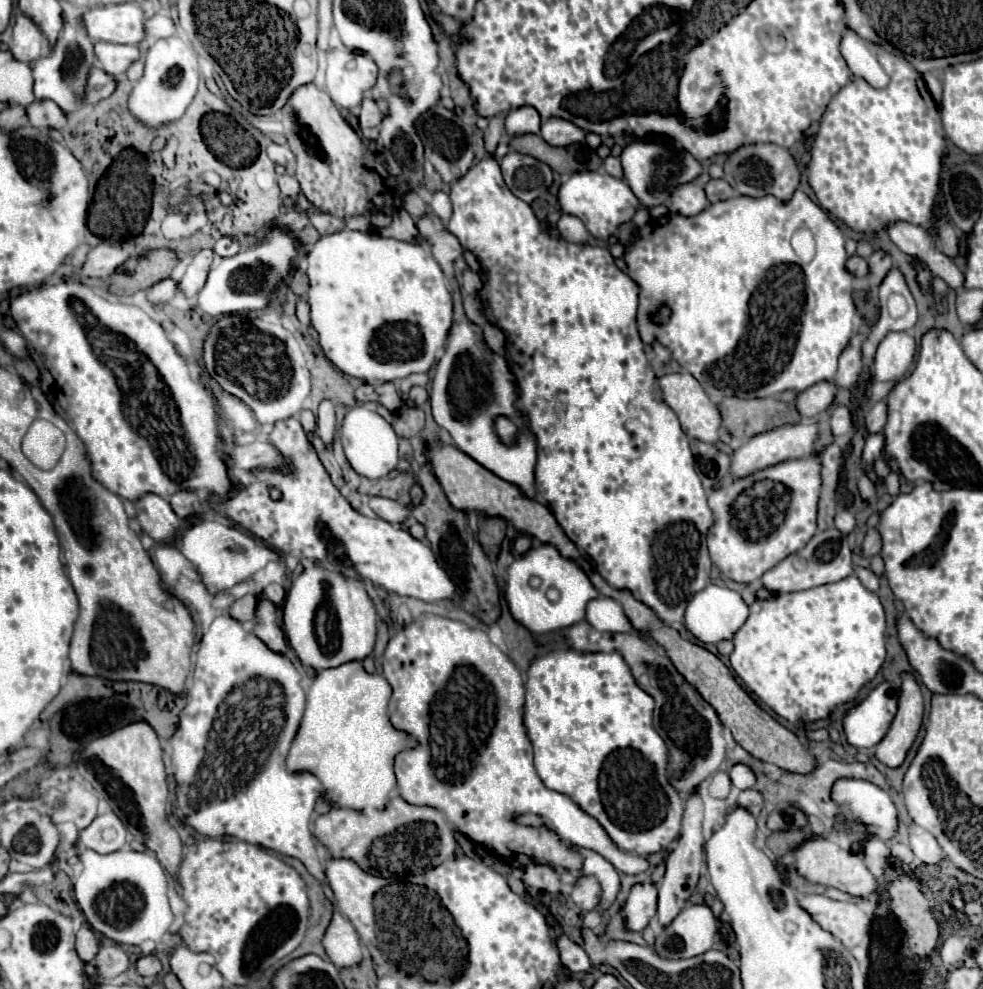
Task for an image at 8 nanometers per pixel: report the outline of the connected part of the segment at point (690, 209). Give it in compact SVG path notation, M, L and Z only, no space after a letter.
M689 182L689 184L681 184L681 188L673 190L669 210L683 214L683 216L695 216L695 214L703 212L707 204L709 202L705 198L703 188L695 182Z

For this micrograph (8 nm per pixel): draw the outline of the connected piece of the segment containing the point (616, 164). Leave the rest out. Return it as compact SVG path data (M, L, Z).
M609 156L609 158L605 160L603 168L605 168L605 172L607 172L607 174L611 174L611 176L617 176L617 178L621 178L621 180L623 180L623 168L621 168L621 162L619 162L619 158L615 158L615 156Z

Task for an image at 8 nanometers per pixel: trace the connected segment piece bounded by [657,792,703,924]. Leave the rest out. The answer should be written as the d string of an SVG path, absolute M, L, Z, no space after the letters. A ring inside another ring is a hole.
M699 792L691 794L685 800L685 816L683 816L683 828L681 828L681 836L673 848L673 852L667 858L667 872L659 884L659 908L657 908L657 916L661 924L669 924L679 910L687 904L689 896L693 894L693 890L697 888L697 880L699 874L703 870L703 832L701 832L701 822L703 822L703 802Z

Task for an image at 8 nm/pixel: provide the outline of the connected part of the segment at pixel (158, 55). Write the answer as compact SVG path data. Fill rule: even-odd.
M161 38L157 40L145 56L145 72L143 76L133 84L133 90L129 94L129 112L147 128L159 128L163 124L171 124L183 116L187 106L191 104L199 82L199 70L197 70L197 54L193 52L193 46L179 38Z

